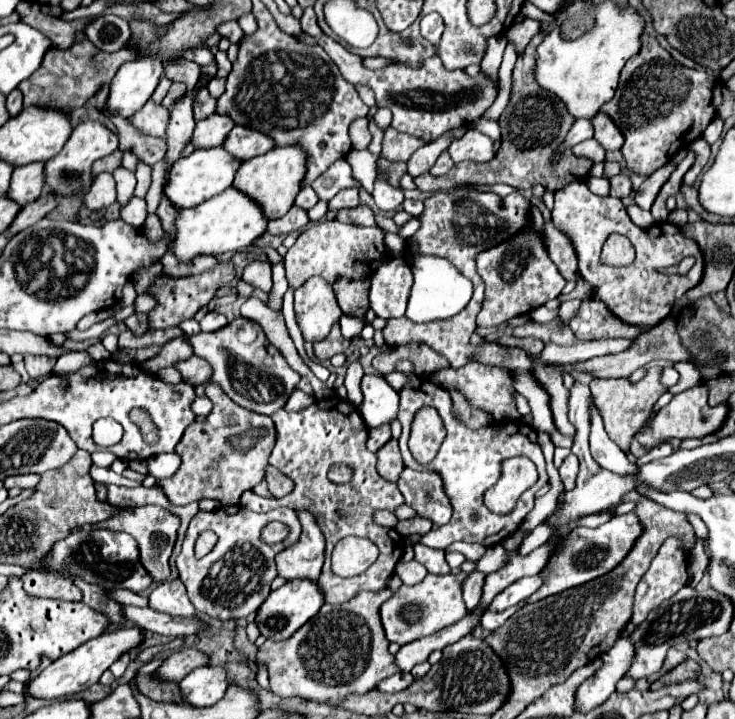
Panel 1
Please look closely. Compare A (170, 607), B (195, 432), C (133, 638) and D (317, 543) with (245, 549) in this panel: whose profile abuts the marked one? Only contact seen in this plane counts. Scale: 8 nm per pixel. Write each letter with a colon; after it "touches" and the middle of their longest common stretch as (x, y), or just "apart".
A: touches (188, 596)
B: touches (230, 504)
C: apart
D: touches (288, 546)

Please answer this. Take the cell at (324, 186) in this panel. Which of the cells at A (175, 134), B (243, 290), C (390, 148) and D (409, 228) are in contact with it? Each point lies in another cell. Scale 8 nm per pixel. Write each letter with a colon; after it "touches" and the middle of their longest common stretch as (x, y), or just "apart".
A: apart
B: apart
C: apart
D: apart

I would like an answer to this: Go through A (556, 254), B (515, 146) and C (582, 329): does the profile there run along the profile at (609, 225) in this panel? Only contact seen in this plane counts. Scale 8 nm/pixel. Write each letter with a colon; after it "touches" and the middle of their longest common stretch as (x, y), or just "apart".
A: touches (571, 244)
B: touches (569, 184)
C: touches (615, 316)

